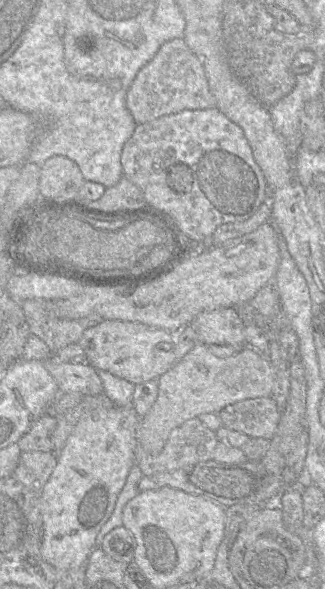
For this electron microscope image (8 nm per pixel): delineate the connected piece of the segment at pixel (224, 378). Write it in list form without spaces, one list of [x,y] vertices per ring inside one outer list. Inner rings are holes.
[[[198,343],[157,379],[157,399],[150,411],[140,418],[137,441],[147,453],[157,455],[174,428],[201,414],[218,414],[227,405],[238,401],[269,397],[274,380],[274,370],[268,358],[248,345],[233,356],[219,358],[209,351],[207,345]]]

